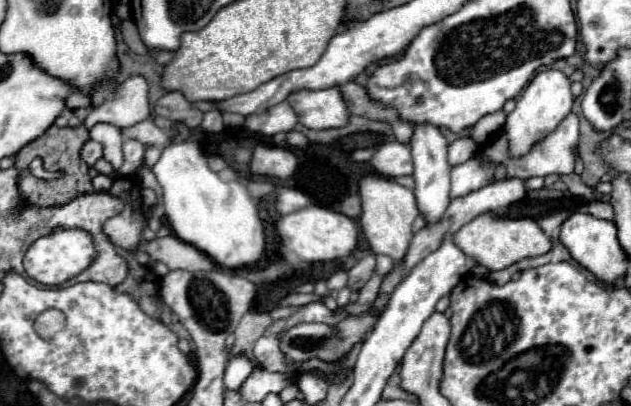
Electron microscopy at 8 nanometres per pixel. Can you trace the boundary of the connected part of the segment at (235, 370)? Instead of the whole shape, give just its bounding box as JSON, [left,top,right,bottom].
[224,356,254,390]

